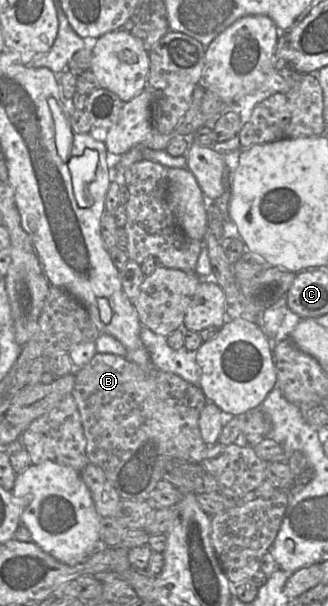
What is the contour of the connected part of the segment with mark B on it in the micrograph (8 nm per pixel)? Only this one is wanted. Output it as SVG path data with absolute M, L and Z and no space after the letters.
M96 353L91 361L79 369L74 369L75 383L72 392L77 403L84 434L87 440L86 452L89 461L104 470L107 477L115 487L121 500L148 501L152 491L156 488L160 479L164 462L169 462L174 458L185 459L190 462L201 462L206 457L206 448L208 445L203 441L199 428L199 418L201 411L207 403L203 390L200 385L188 383L180 376L162 371L158 368L153 370L143 370L136 363L126 357L109 353Z

